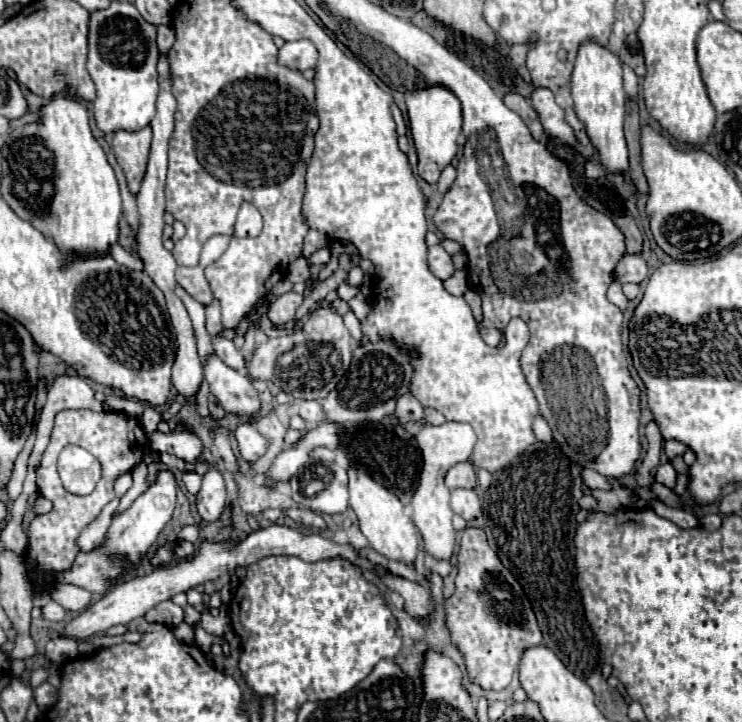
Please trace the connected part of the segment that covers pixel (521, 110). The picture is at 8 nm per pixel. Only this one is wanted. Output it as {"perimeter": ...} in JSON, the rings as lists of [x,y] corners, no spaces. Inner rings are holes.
{"perimeter":[[[505,94],[505,96],[503,96],[503,102],[505,102],[505,106],[507,106],[509,110],[513,110],[515,114],[521,116],[521,120],[527,124],[531,136],[533,136],[537,142],[541,142],[541,140],[545,138],[545,130],[543,130],[543,126],[541,126],[541,122],[539,122],[539,114],[535,112],[535,108],[531,106],[531,102],[529,102],[527,98],[523,98],[523,96],[519,96],[519,94]]]}

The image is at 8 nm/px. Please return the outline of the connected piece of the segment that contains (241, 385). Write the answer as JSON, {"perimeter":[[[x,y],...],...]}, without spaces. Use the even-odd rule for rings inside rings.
{"perimeter":[[[209,354],[203,362],[203,376],[227,412],[251,418],[259,410],[257,390],[251,386],[249,378],[233,368],[229,368],[219,356]]]}

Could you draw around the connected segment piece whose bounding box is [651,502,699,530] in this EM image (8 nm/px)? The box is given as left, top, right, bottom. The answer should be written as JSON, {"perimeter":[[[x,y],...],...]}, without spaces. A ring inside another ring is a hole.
{"perimeter":[[[653,502],[651,508],[655,510],[655,514],[661,514],[663,518],[675,522],[675,524],[677,524],[679,528],[683,528],[683,530],[691,530],[691,528],[697,528],[697,526],[699,526],[699,520],[697,520],[693,514],[685,512],[685,510],[669,508],[669,506],[665,506],[663,502]]]}

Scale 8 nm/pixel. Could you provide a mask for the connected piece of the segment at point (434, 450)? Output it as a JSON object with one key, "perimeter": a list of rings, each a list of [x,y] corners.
{"perimeter":[[[445,422],[441,426],[423,426],[417,434],[417,444],[423,454],[423,470],[419,488],[413,494],[413,522],[419,528],[425,544],[425,552],[439,560],[449,560],[455,550],[455,528],[451,524],[453,510],[449,506],[449,488],[445,488],[443,478],[445,472],[457,464],[469,460],[475,446],[475,432],[469,424],[461,422]]]}

